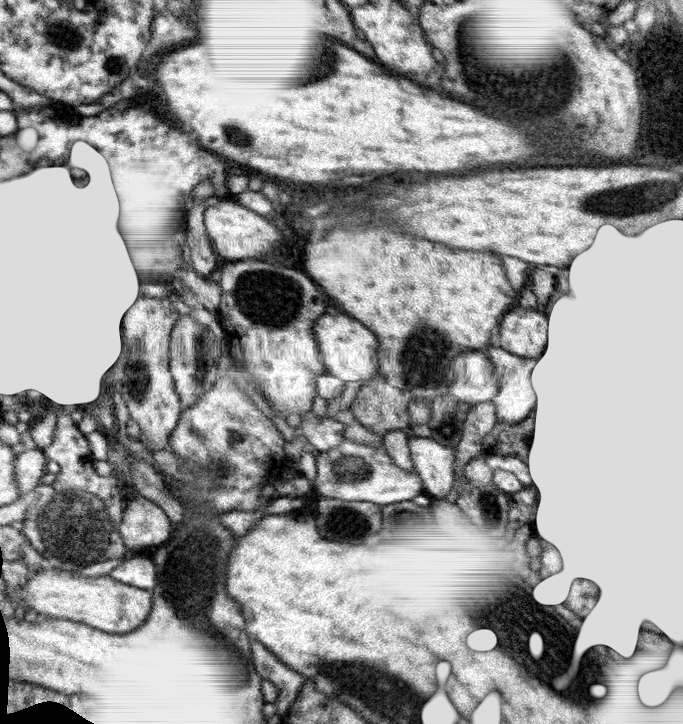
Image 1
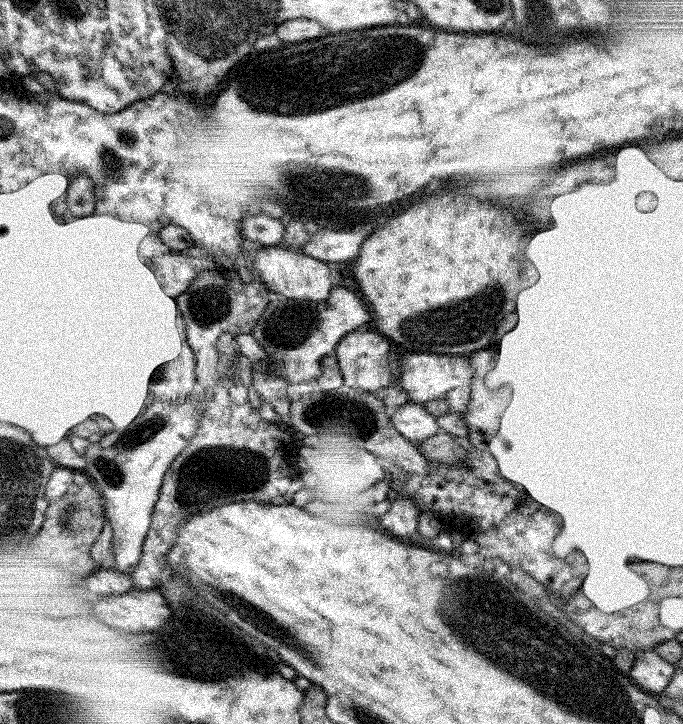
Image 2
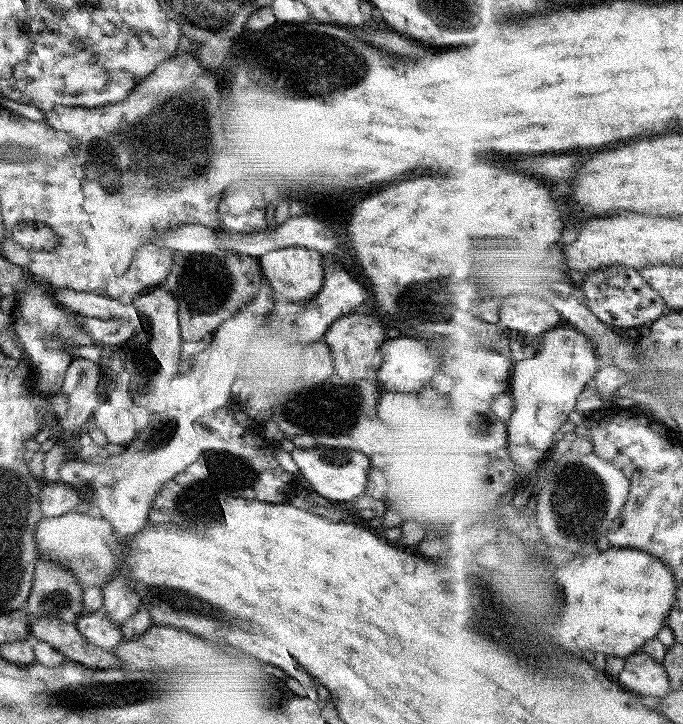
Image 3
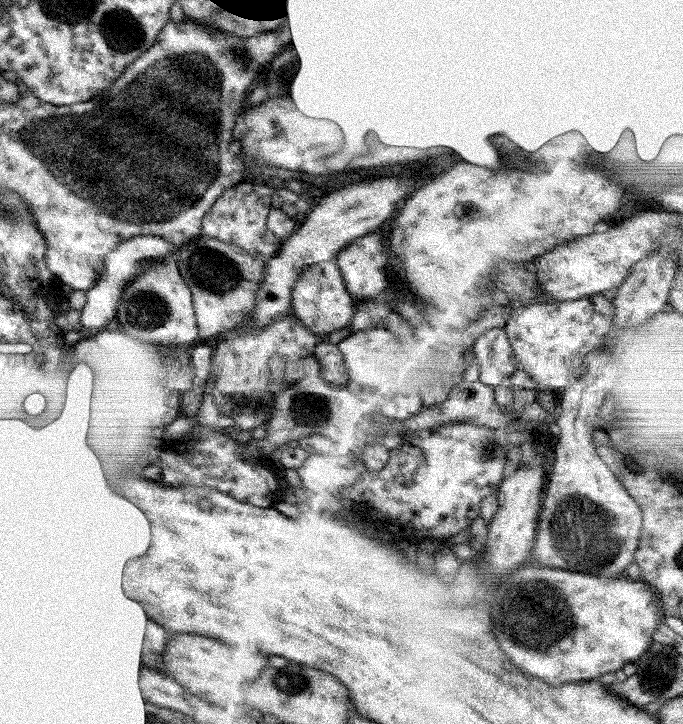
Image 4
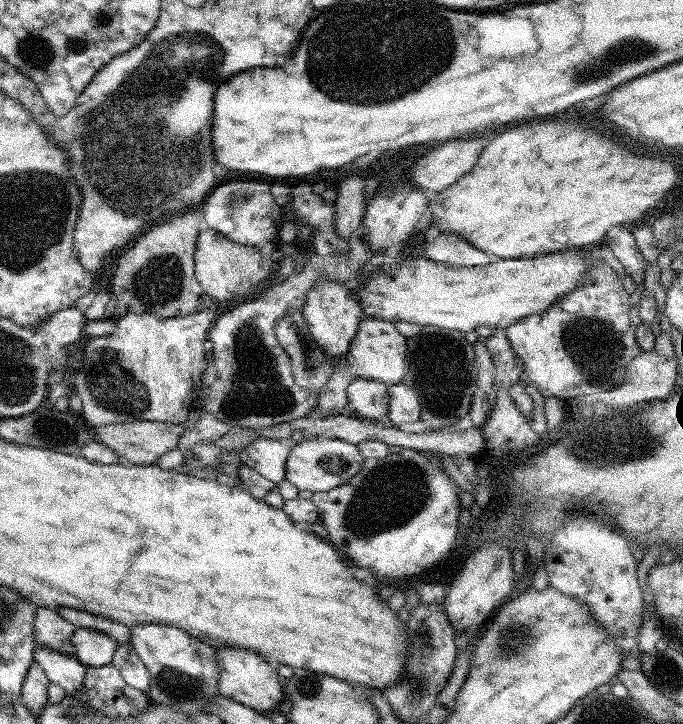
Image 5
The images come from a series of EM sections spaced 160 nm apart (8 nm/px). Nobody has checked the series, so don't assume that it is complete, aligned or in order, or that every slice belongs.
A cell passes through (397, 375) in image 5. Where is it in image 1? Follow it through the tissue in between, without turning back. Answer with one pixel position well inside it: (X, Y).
(347, 346)

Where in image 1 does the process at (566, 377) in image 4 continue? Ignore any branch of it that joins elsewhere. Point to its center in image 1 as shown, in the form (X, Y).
(524, 333)

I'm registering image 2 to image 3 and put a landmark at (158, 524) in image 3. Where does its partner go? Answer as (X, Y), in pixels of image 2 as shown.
(163, 498)

